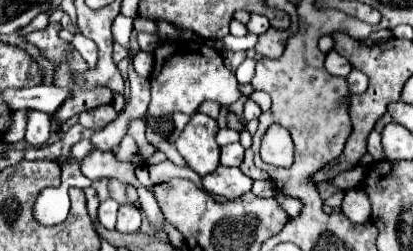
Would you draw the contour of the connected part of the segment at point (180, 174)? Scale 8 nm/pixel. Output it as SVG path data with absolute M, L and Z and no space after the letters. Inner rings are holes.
M165 160L151 167L151 180L154 184L168 182L173 178L192 181L198 188L205 190L201 177L189 167L179 167L169 160Z

